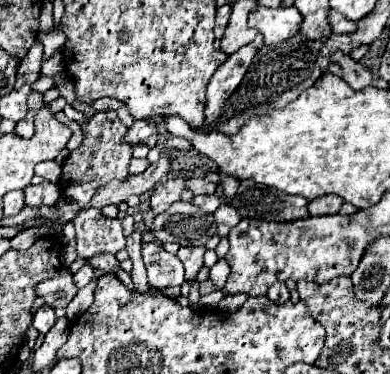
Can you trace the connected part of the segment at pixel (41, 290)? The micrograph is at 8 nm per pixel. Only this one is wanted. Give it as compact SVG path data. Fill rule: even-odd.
M57 271L51 279L45 279L37 285L37 295L41 295L51 307L65 307L67 301L75 297L75 293L77 287L67 271Z

